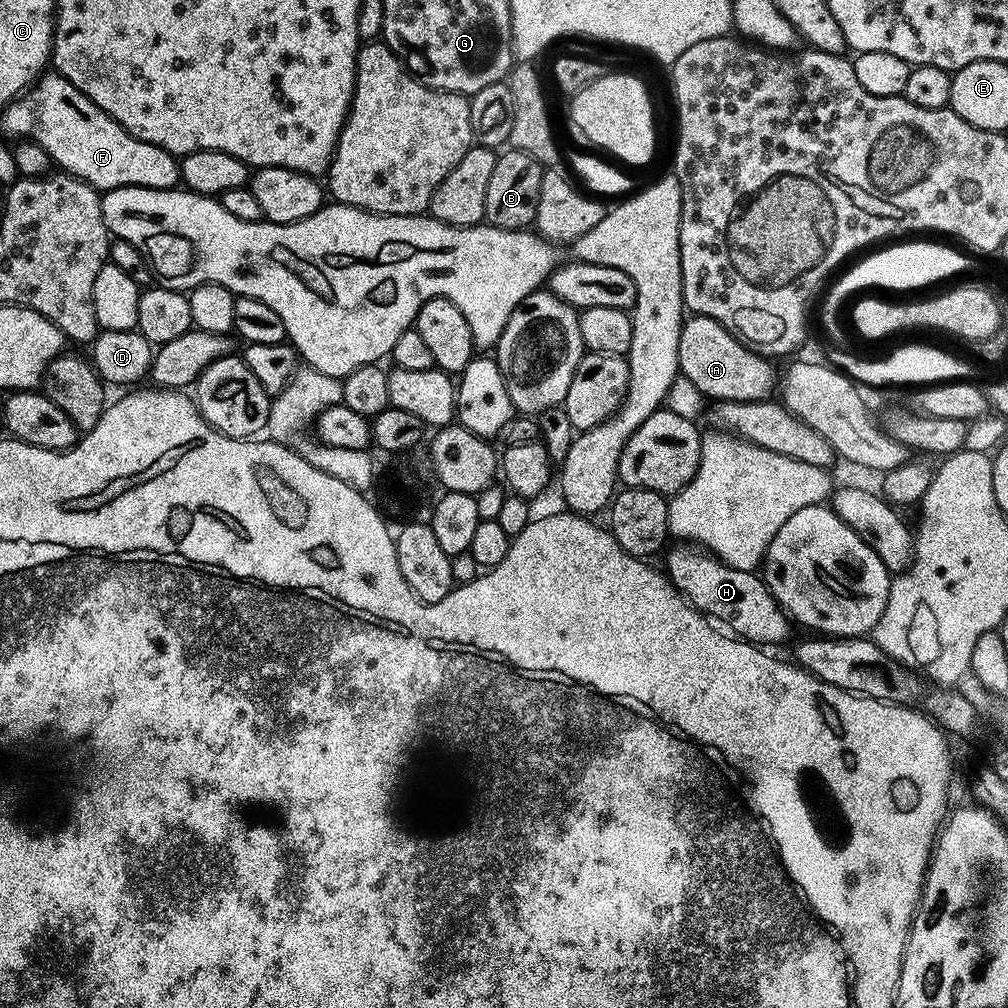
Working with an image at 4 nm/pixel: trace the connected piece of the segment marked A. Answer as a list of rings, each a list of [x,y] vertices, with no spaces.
[[[692,314],[685,319],[678,342],[678,358],[680,376],[688,379],[702,395],[709,396],[712,402],[766,400],[773,395],[772,387],[778,384],[778,372],[772,369],[773,361],[753,350],[714,318]]]

